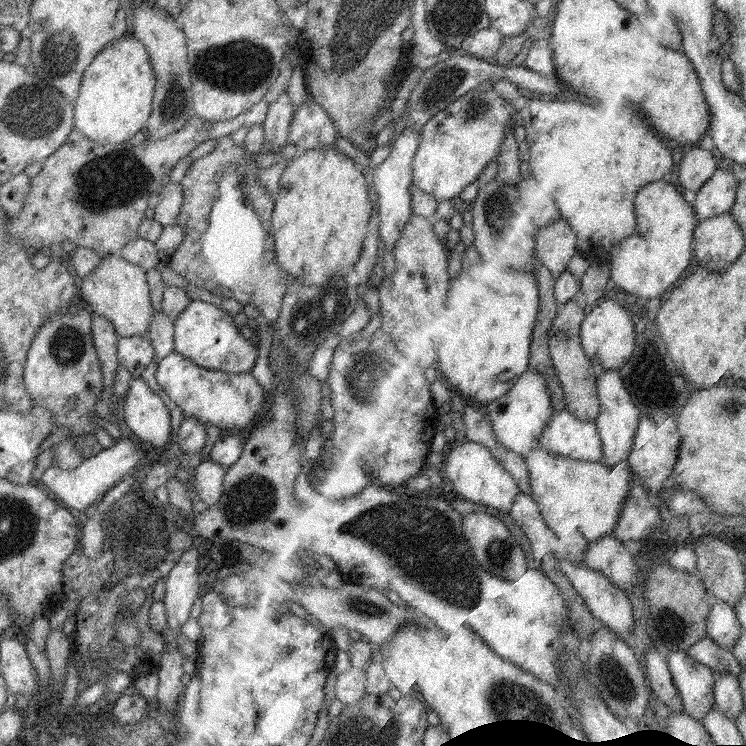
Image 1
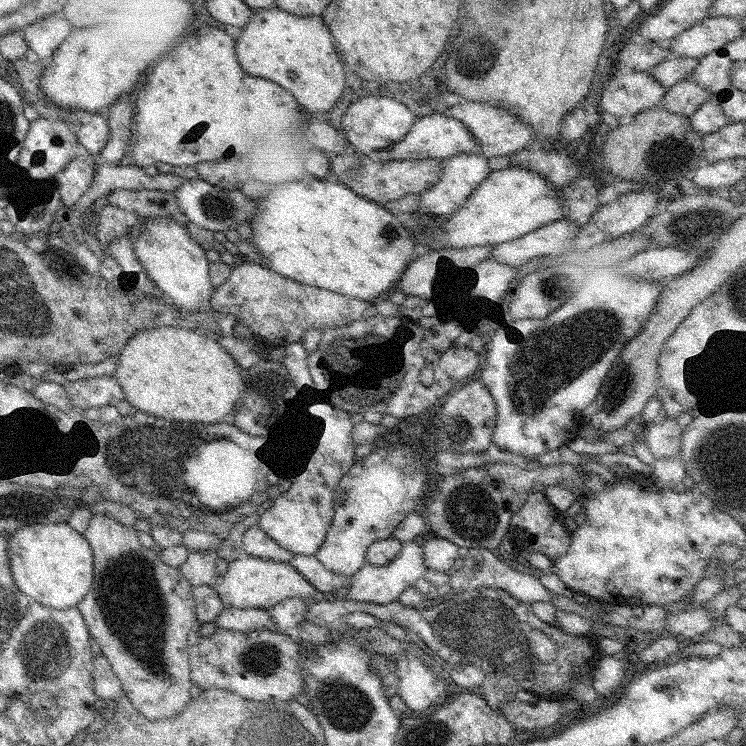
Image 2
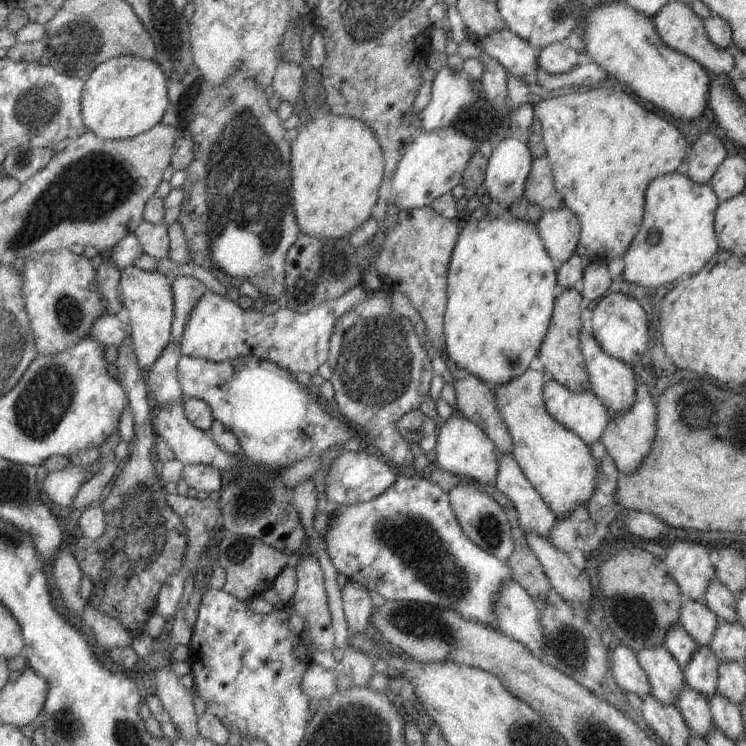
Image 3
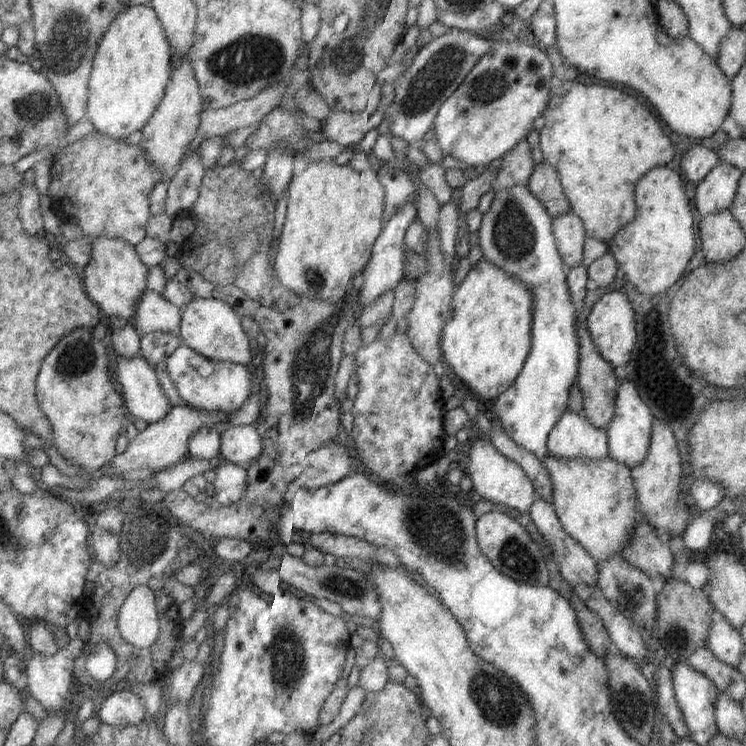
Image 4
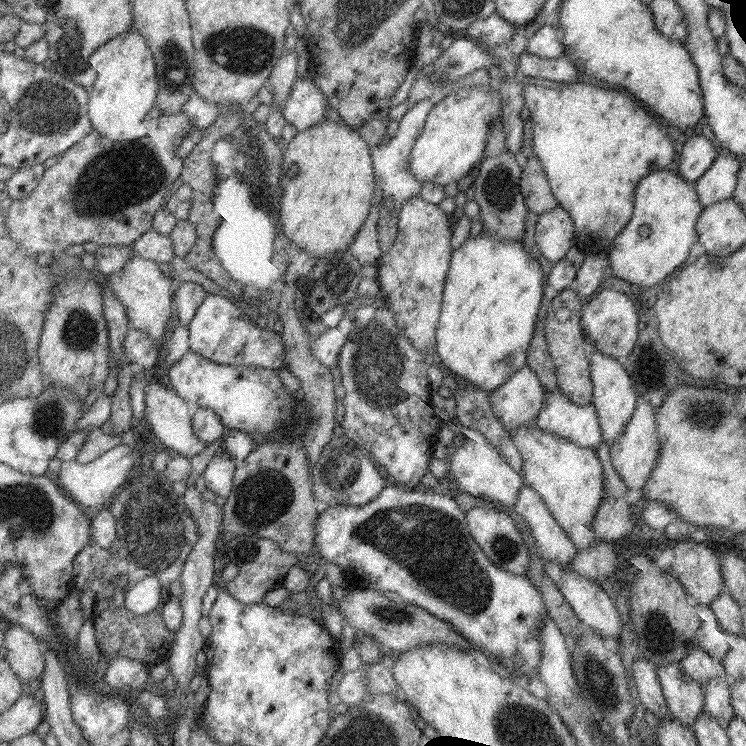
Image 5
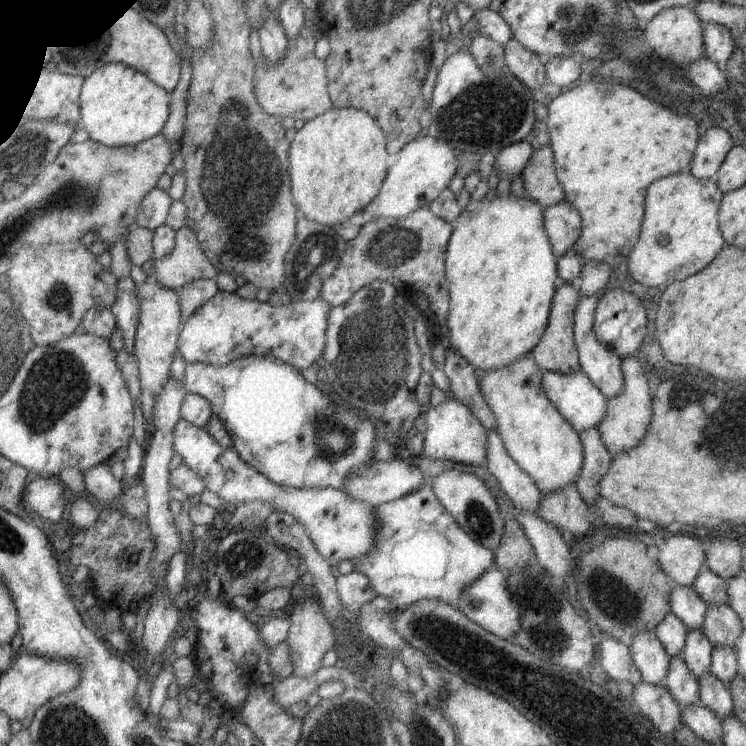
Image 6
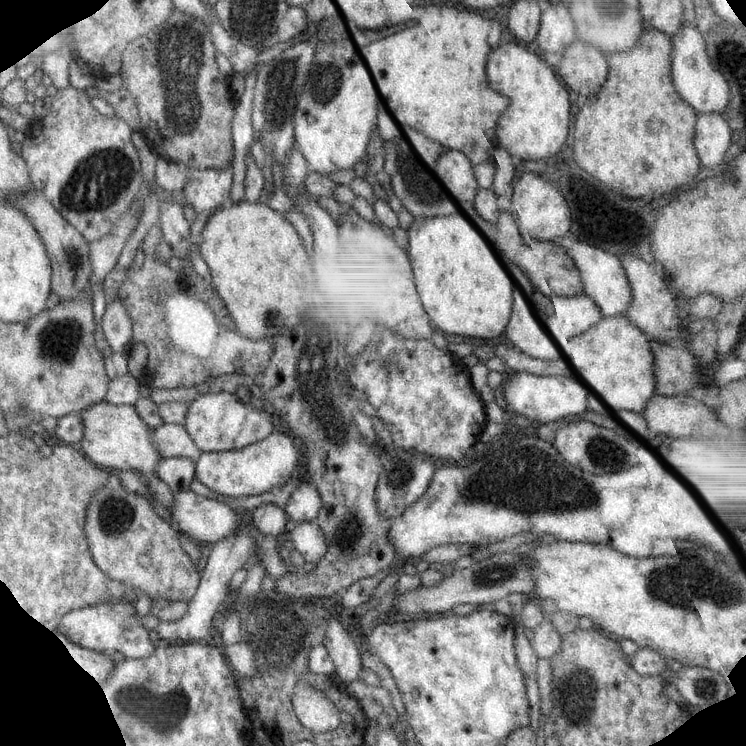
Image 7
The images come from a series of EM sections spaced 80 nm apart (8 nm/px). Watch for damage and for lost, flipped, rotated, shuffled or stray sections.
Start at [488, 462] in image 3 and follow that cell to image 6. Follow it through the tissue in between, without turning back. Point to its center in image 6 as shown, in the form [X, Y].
[451, 433]

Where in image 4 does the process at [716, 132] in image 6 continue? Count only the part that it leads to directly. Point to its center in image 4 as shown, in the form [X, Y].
[696, 164]

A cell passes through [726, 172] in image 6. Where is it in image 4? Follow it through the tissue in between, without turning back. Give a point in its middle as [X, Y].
[715, 192]

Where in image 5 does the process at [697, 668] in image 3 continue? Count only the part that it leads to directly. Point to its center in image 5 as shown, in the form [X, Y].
[717, 700]

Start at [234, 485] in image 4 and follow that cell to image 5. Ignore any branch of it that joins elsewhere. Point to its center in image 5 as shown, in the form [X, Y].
[218, 476]

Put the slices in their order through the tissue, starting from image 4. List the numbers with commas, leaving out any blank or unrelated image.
4, 7, 1, 5, 2, 3, 6

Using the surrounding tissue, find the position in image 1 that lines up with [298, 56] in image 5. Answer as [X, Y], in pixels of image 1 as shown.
[295, 74]

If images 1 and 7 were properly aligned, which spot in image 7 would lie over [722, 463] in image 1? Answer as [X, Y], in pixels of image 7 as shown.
[705, 267]

